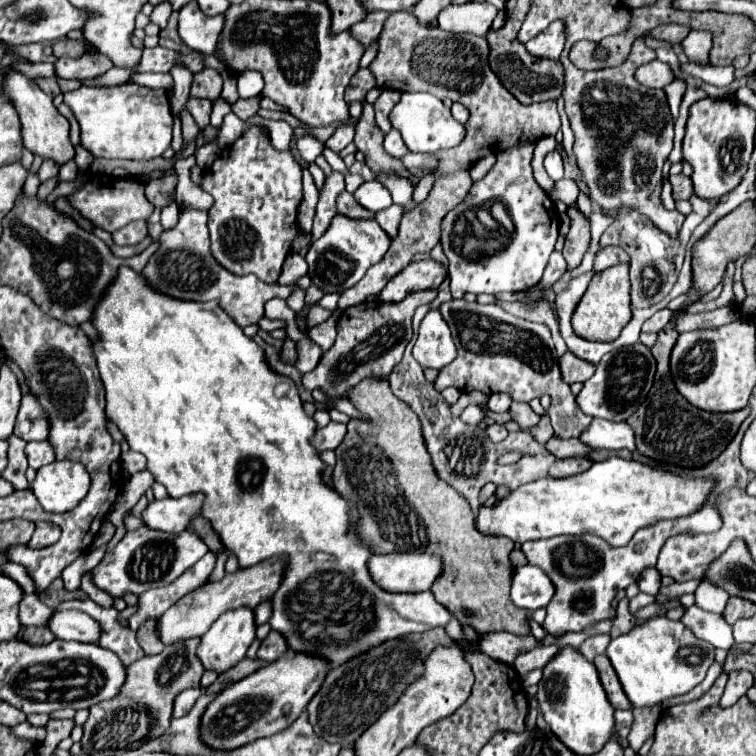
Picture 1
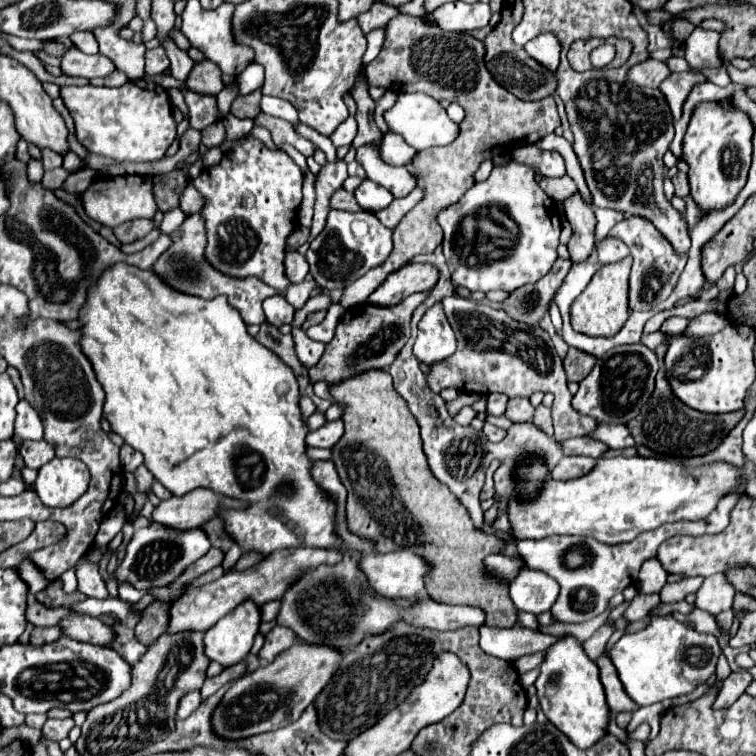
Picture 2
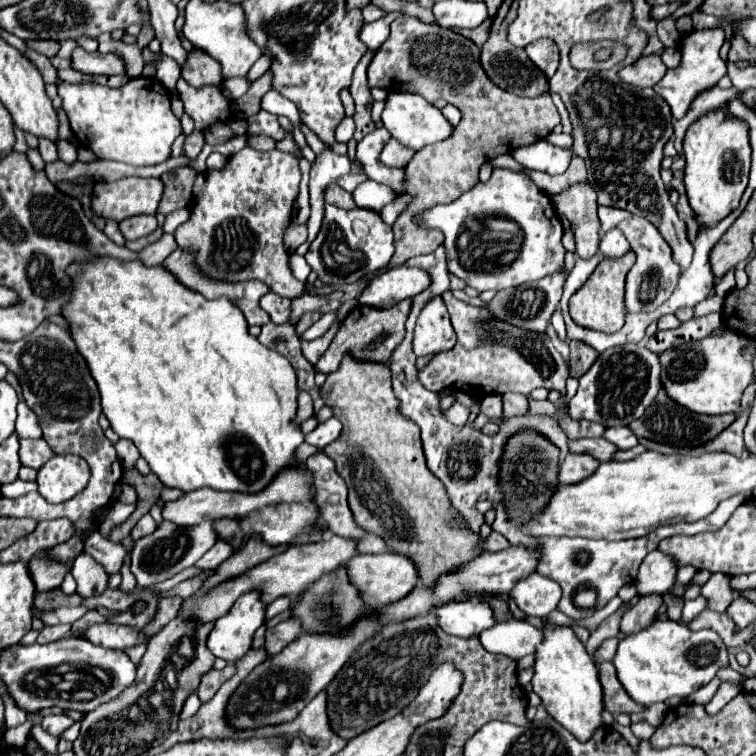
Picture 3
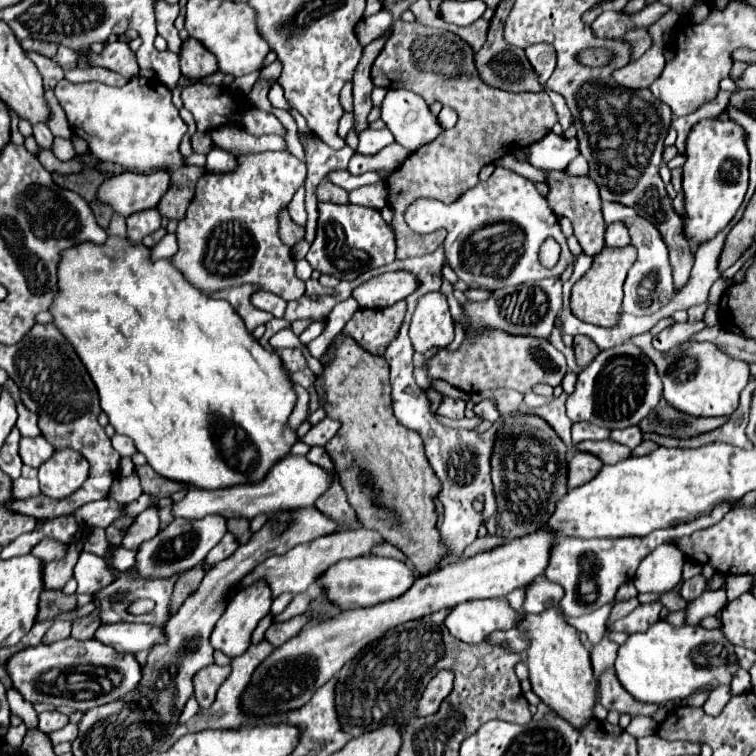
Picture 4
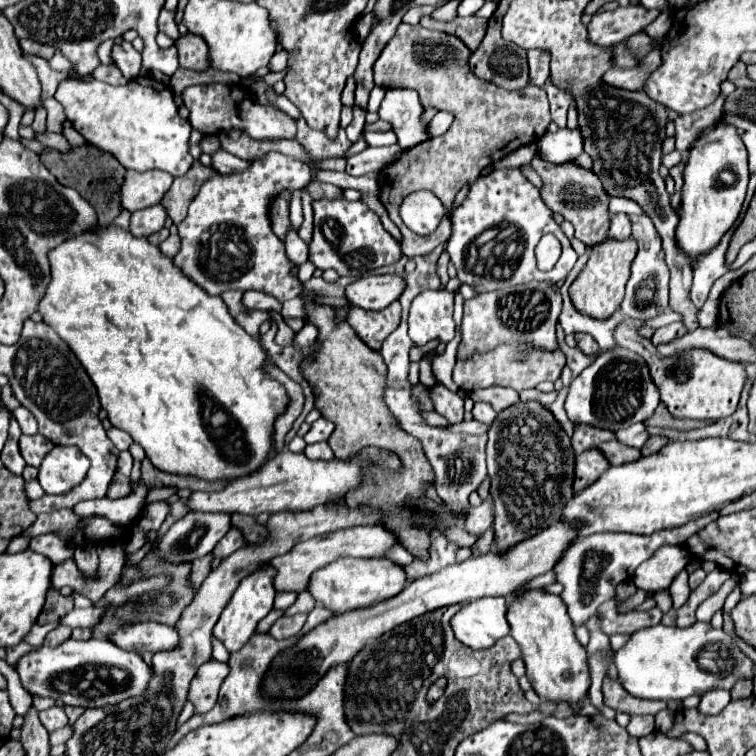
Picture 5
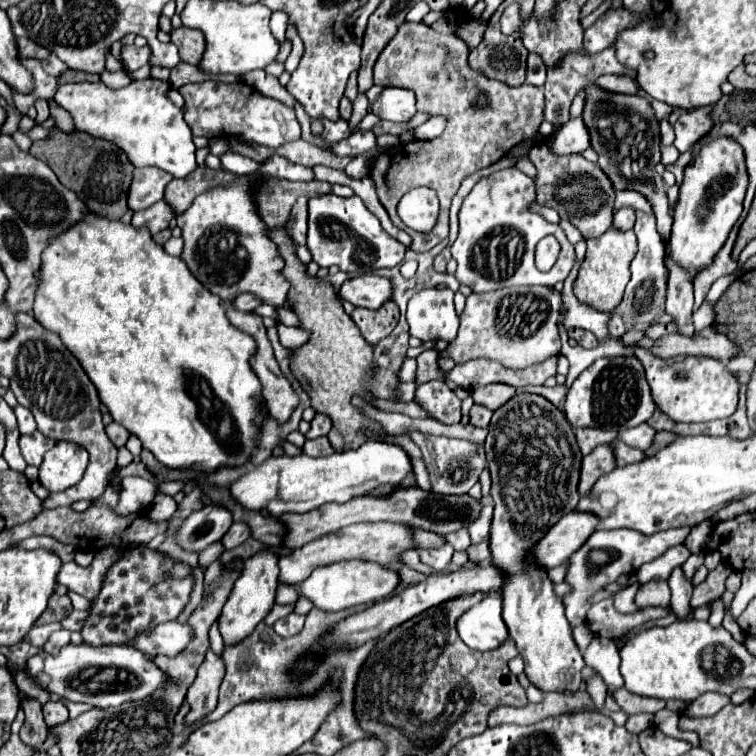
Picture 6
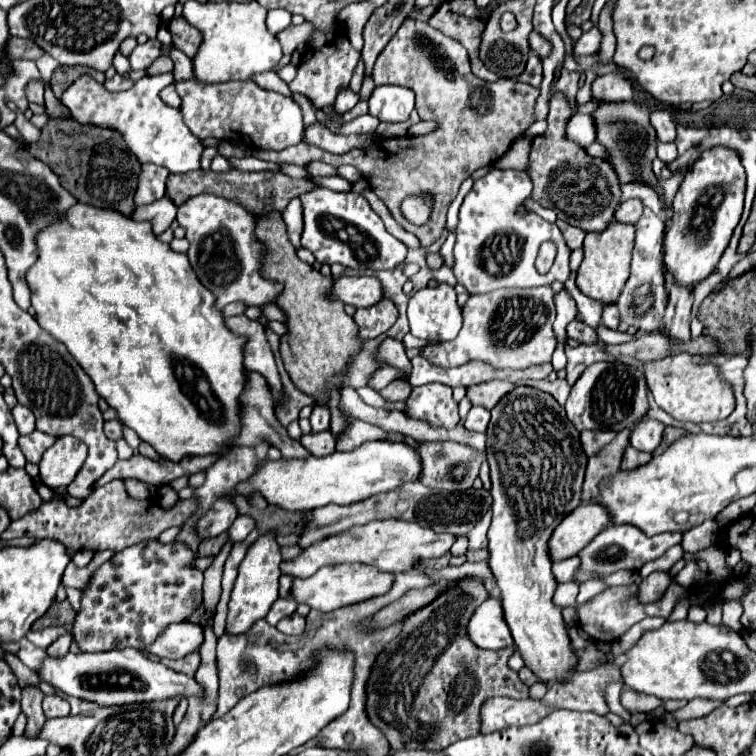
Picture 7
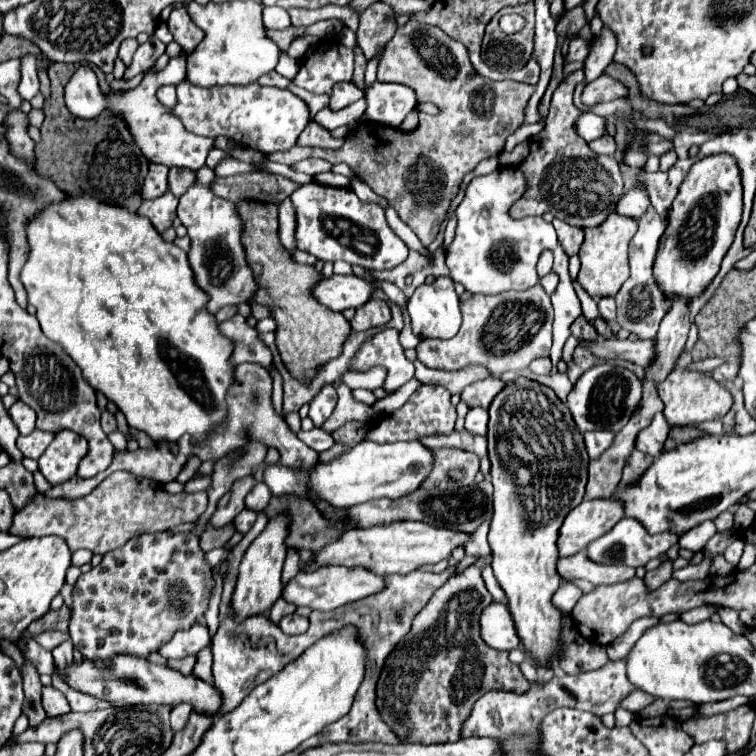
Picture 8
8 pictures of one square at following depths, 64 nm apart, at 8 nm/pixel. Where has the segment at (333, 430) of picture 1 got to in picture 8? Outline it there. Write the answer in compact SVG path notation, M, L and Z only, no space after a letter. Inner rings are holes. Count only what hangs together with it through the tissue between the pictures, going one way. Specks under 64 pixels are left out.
M324 386L322 392L310 402L310 418L316 428L320 428L336 408L336 390L334 386Z

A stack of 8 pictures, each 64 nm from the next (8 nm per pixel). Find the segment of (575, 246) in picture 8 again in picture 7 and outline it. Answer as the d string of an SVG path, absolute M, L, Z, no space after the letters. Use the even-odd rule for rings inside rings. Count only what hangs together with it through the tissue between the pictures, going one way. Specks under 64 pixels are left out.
M558 220L556 224L558 224L558 228L562 230L564 240L566 240L566 244L568 244L568 248L570 248L570 250L576 250L576 248L580 248L580 246L582 246L584 236L586 236L586 232L584 232L584 230L580 230L580 228L576 228L576 226L570 226L570 224L566 224L564 220Z

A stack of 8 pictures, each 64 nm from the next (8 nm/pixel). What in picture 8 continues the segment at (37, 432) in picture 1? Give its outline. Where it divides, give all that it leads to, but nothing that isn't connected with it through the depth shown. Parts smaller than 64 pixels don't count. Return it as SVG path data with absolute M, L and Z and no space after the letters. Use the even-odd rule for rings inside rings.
M18 400L15 402L10 407L10 410L8 410L8 414L12 416L12 420L14 420L14 424L18 426L20 434L30 434L30 432L34 430L34 420L36 420L36 416L34 416L32 408L22 401Z

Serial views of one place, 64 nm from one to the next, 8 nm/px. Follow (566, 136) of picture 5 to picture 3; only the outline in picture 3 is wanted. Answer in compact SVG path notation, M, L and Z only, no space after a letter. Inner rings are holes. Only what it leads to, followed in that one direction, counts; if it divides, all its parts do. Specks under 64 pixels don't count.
M546 140L517 148L511 152L514 159L526 168L546 174L564 174L574 156L572 150L562 150Z

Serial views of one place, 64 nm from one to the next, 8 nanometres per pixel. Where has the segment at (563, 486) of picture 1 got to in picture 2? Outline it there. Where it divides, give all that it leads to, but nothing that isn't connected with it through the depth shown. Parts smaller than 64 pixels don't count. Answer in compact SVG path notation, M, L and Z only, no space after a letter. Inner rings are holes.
M600 458L596 466L574 480L552 480L548 476L548 484L544 484L544 492L532 500L532 504L520 504L520 500L508 500L508 522L510 522L510 534L514 540L524 538L548 538L554 534L568 534L568 536L592 536L604 544L622 544L634 540L640 532L654 530L664 522L678 522L678 520L698 520L708 516L712 508L716 508L718 500L726 496L738 482L738 476L744 474L738 468L732 468L730 464L716 462L708 466L688 468L682 466L676 460L670 458Z

